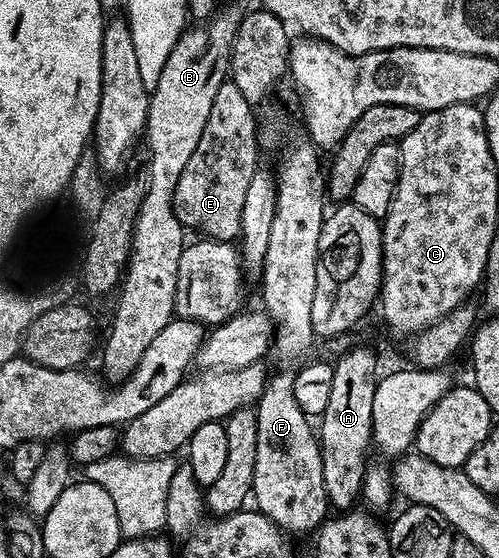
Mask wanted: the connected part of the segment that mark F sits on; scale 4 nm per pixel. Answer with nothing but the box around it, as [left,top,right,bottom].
[251,369,329,536]

